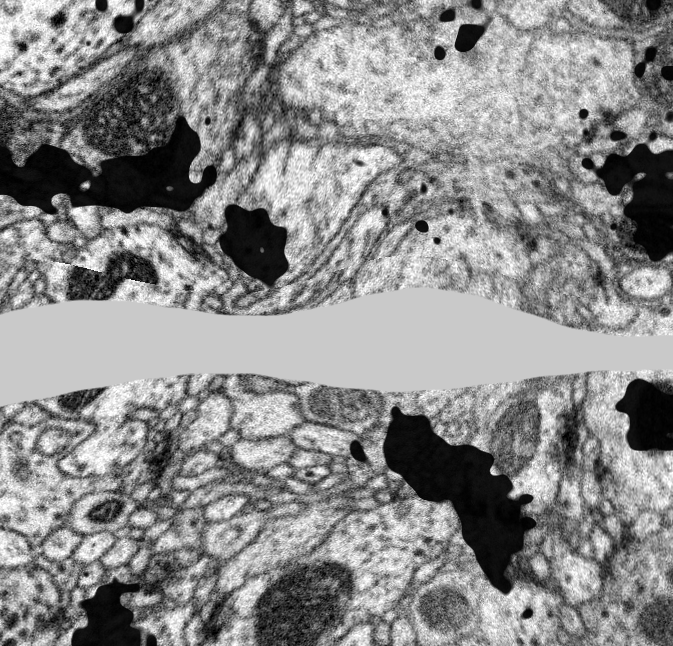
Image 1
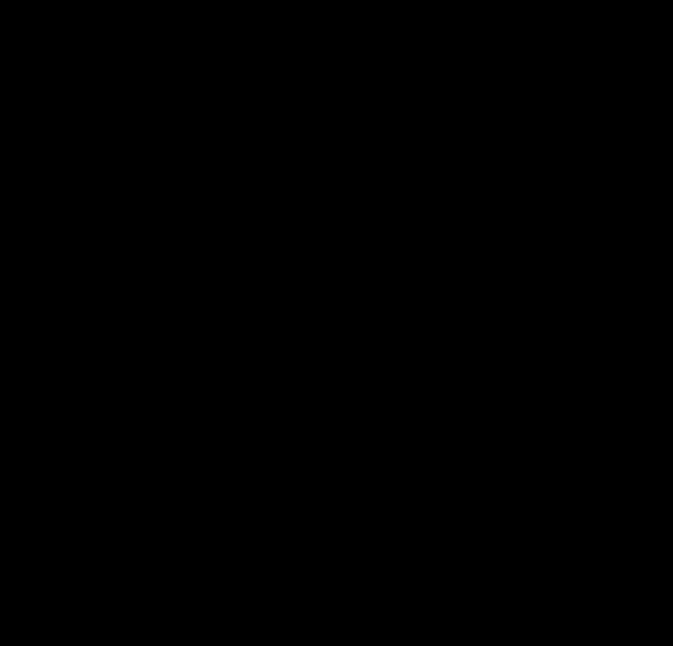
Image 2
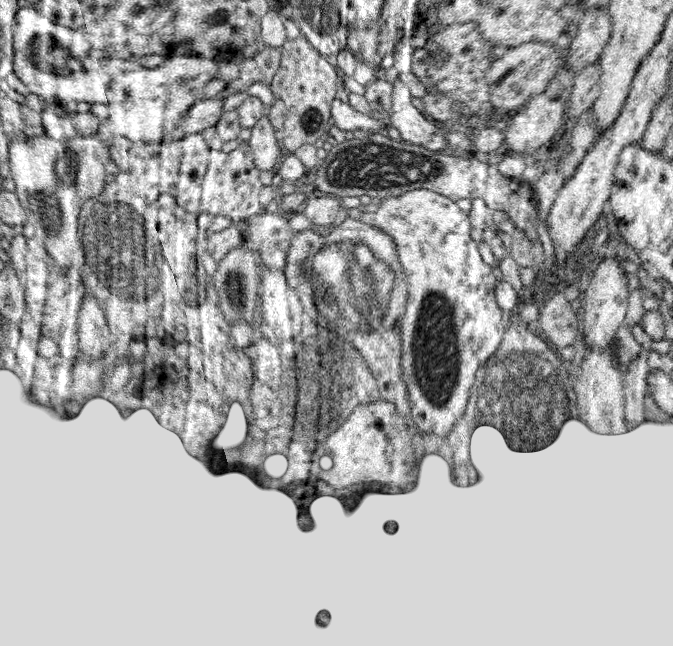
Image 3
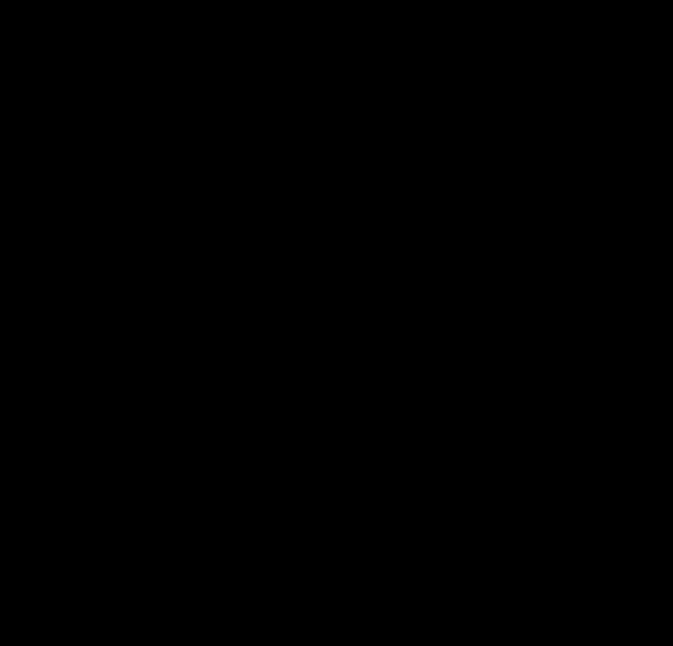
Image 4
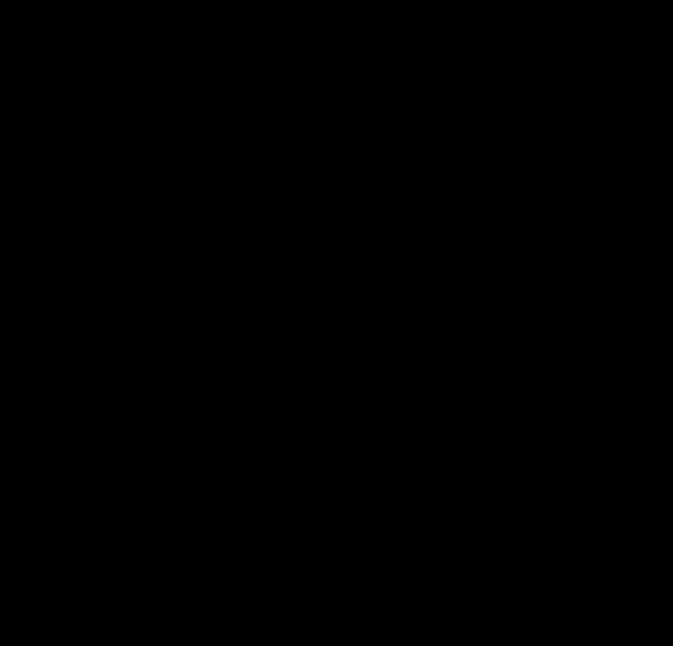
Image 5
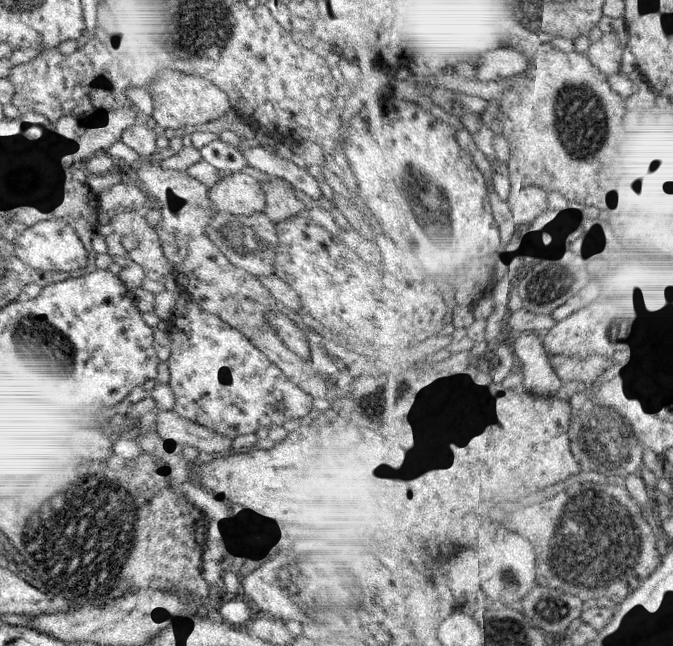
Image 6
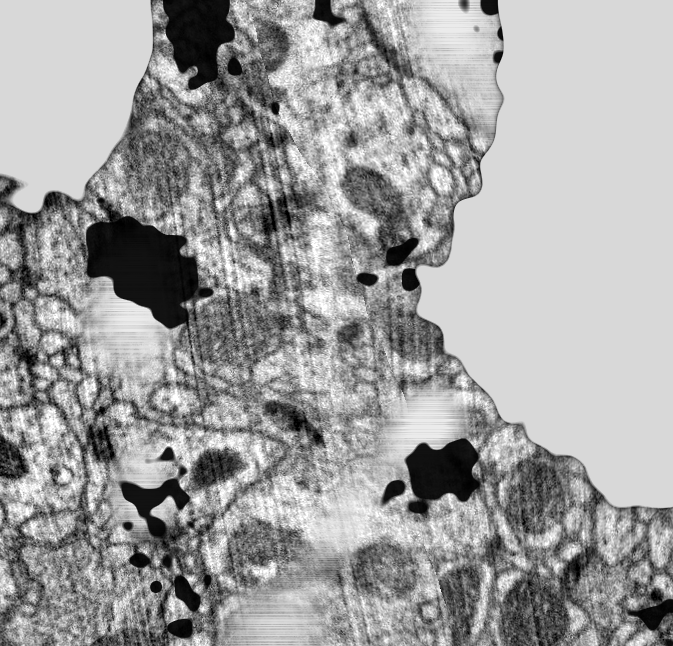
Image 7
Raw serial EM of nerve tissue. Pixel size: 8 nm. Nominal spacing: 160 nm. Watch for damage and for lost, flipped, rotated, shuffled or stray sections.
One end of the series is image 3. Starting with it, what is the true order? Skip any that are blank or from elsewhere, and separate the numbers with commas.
3, 7, 1, 6

